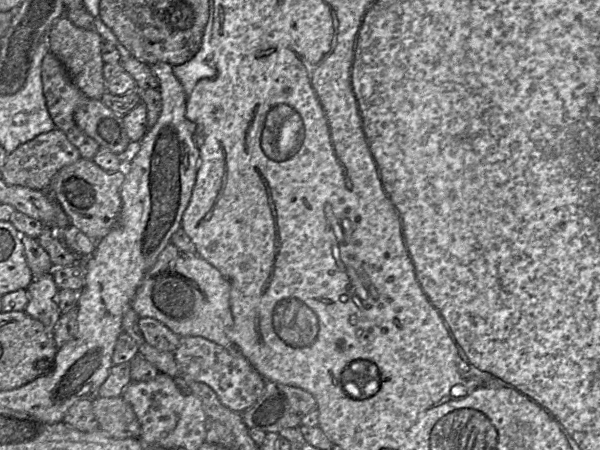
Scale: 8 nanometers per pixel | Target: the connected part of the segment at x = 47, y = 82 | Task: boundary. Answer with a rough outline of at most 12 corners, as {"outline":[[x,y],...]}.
{"outline":[[51,52],[42,60],[46,106],[81,158],[99,145],[74,121],[89,98]]}

